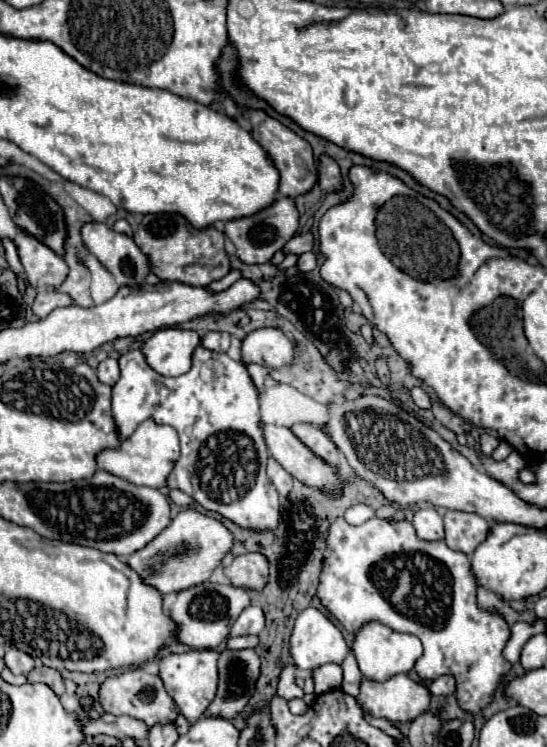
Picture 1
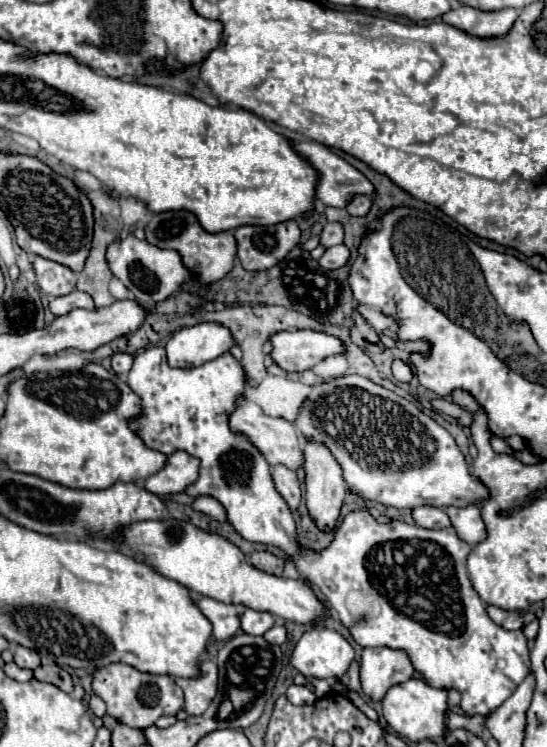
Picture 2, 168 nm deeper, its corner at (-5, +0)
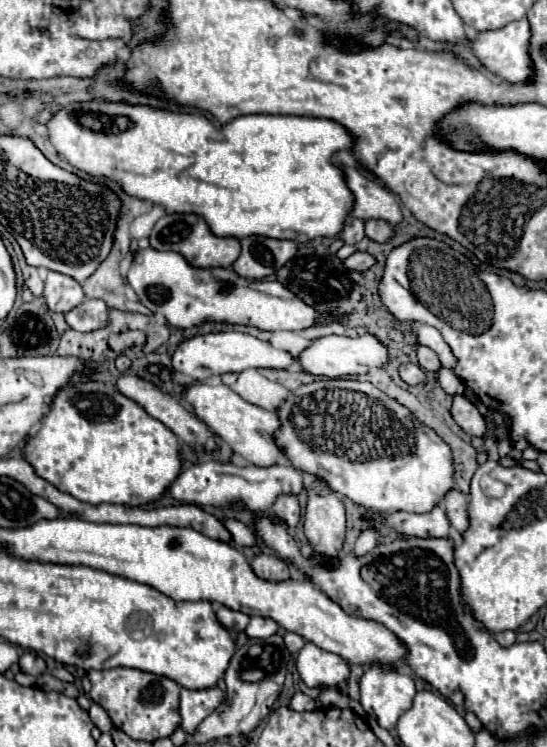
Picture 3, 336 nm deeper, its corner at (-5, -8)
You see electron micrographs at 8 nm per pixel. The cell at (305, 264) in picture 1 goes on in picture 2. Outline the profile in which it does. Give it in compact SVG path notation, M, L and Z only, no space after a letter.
M332 246L332 248L326 248L326 252L318 258L318 264L320 268L324 270L334 270L334 268L340 268L348 262L350 258L350 250L346 246Z

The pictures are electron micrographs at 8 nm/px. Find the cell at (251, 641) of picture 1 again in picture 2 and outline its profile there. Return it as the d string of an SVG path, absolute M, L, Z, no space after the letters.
M274 624L266 634L264 640L270 644L282 644L286 640L286 628L282 624Z

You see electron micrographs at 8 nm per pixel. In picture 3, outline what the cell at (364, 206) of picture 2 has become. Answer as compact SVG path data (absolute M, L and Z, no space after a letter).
M368 220L366 222L366 236L378 244L386 244L394 238L394 230L388 222L382 220Z

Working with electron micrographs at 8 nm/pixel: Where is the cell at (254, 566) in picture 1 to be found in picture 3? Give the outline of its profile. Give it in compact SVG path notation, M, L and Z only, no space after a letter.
M258 554L254 560L252 560L252 570L258 578L262 580L270 580L270 582L282 582L282 580L288 580L290 578L290 570L288 570L288 564L278 558L278 556L268 556L268 554Z

